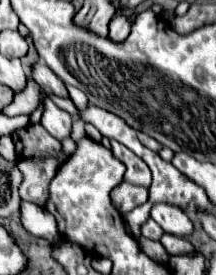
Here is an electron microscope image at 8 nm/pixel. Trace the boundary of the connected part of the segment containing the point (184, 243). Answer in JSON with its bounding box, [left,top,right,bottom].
[161,235,193,255]

